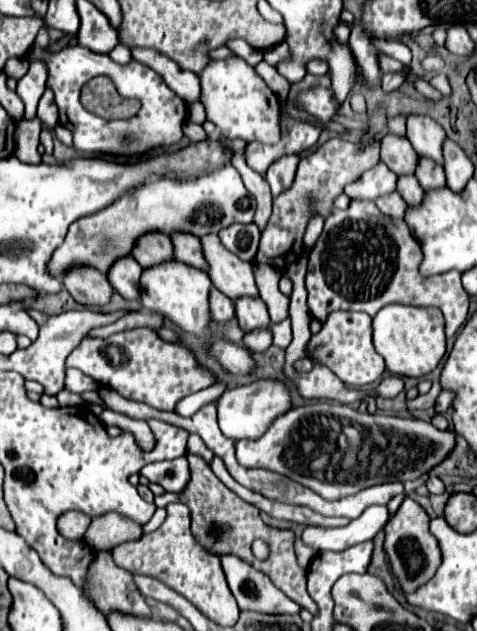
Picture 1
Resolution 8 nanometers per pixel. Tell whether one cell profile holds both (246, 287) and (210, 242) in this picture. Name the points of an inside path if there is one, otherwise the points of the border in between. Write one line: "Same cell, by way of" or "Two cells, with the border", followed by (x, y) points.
Same cell, by way of (249, 283), (239, 279)

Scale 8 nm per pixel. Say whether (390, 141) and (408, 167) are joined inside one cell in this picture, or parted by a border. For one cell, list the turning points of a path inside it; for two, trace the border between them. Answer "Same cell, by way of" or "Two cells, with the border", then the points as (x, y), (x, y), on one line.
Same cell, by way of (399, 154)

